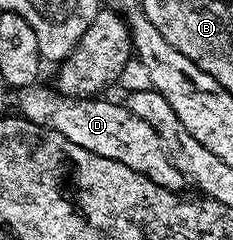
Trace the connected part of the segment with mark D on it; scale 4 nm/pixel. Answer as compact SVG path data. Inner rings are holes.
M28 87L18 94L18 112L26 121L65 135L69 143L77 143L77 147L85 147L85 151L105 155L105 159L117 159L117 163L125 163L125 167L145 175L161 187L182 190L182 185L185 185L183 173L177 171L171 158L161 148L159 136L149 127L149 123L145 123L145 119L129 112L126 104L114 105L111 101L99 101L103 99L65 97L54 88L39 88Z

